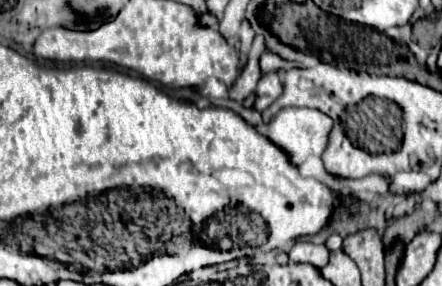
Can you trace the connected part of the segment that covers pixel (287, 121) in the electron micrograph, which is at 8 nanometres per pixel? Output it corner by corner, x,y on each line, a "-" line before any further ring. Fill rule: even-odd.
284,107
268,121
268,139
286,151
290,163
298,165
298,161
302,161
310,155
320,155
326,149
328,133
330,133
332,125
334,125
334,121
316,109

